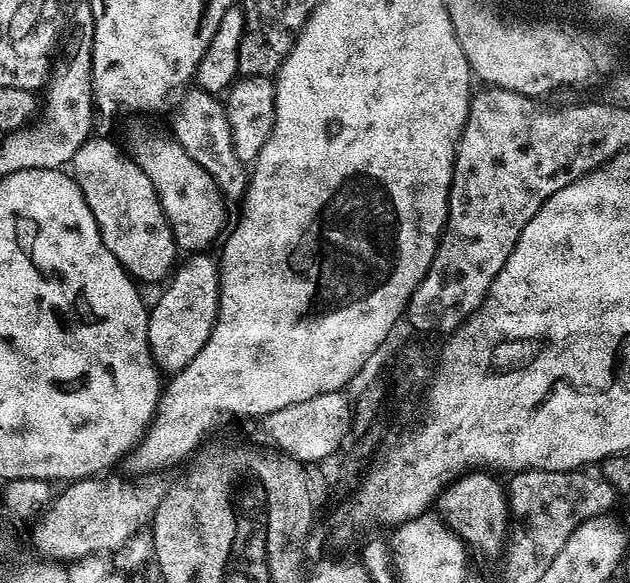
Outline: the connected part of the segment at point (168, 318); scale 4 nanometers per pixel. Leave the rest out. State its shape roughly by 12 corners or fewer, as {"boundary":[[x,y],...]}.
{"boundary":[[194,254],[152,306],[149,350],[173,376],[207,343],[217,263]]}

